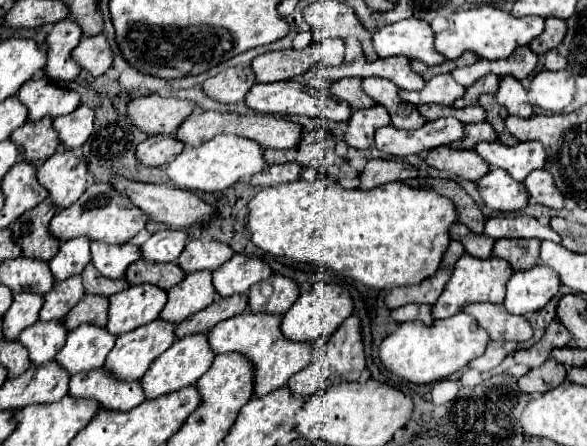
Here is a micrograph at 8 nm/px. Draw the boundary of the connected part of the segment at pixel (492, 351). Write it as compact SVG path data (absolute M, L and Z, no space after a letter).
M489 342L485 354L479 356L479 358L475 358L475 360L471 360L471 362L469 362L469 368L475 368L475 370L479 370L479 372L489 372L489 370L493 370L495 366L499 366L501 360L503 360L507 354L511 354L511 352L515 352L515 350L517 350L517 344L513 344L513 342L505 342L505 344L493 344L493 342Z

